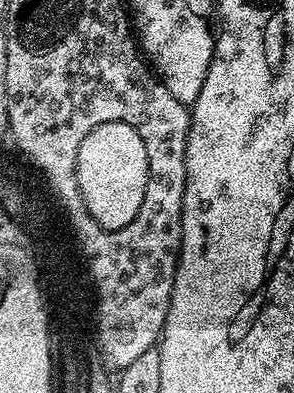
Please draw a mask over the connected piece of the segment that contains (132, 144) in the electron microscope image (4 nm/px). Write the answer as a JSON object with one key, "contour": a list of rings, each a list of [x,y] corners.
{"contour":[[[124,122],[96,126],[79,149],[79,197],[83,207],[103,225],[117,227],[130,220],[142,198],[146,179],[146,157],[134,127]]]}

